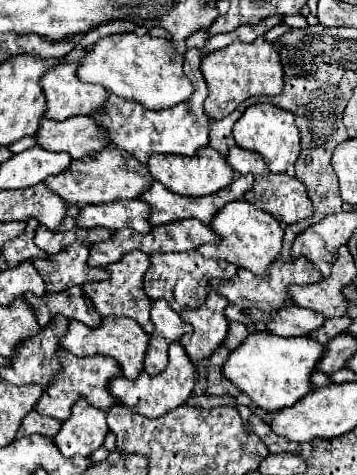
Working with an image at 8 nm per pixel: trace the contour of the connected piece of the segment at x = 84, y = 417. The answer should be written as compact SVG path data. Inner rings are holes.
M78 399L72 407L72 417L62 423L54 443L64 457L88 457L98 447L102 447L106 435L106 413L92 407L86 399Z

